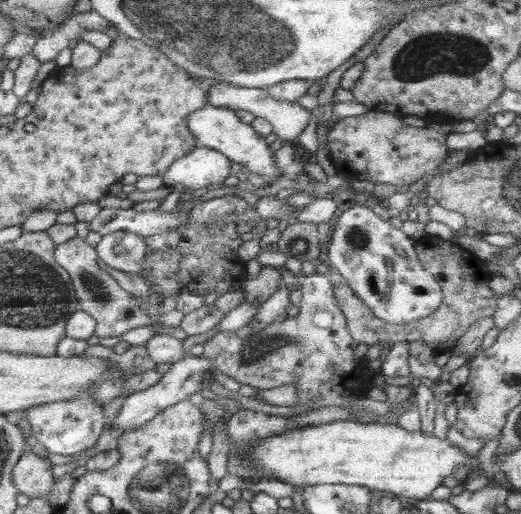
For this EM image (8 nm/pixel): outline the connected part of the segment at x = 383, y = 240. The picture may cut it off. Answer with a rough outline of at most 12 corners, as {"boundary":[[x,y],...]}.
{"boundary":[[355,204],[329,264],[378,319],[441,302],[414,240]]}

